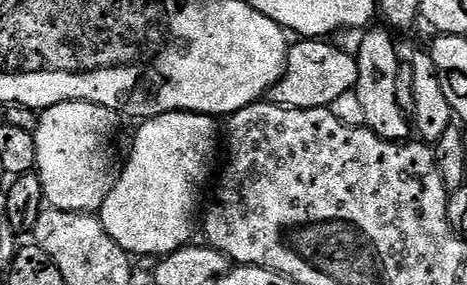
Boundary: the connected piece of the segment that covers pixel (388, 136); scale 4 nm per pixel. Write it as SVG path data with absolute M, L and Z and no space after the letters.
M369 27L361 35L365 36L361 38L360 45L354 48L358 66L358 82L354 91L358 103L362 105L363 127L378 134L383 140L404 142L410 136L410 116L409 113L402 110L402 106L398 106L398 70L402 57L396 53L396 44L392 41L393 33L387 27L376 27Z

